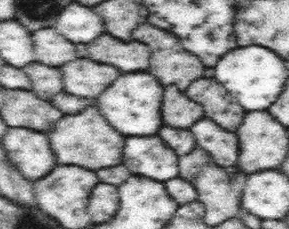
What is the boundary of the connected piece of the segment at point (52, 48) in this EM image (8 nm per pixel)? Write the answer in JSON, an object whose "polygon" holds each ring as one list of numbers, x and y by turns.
{"polygon":[[55,28,33,31,33,46,37,62,47,66,63,66,69,60,77,58,77,48,65,40]]}

